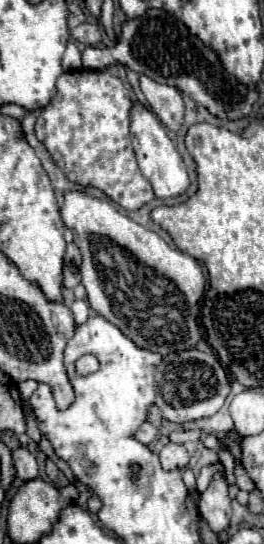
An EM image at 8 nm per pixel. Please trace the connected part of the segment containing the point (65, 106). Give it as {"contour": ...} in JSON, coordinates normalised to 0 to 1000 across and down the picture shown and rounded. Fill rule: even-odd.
{"contour":[[[307,125],[307,132],[246,132],[223,143],[208,180],[140,213],[133,246],[269,335],[360,342],[473,386],[519,386],[587,357],[534,320],[496,268],[489,202],[504,188],[489,165],[398,129]]]}

